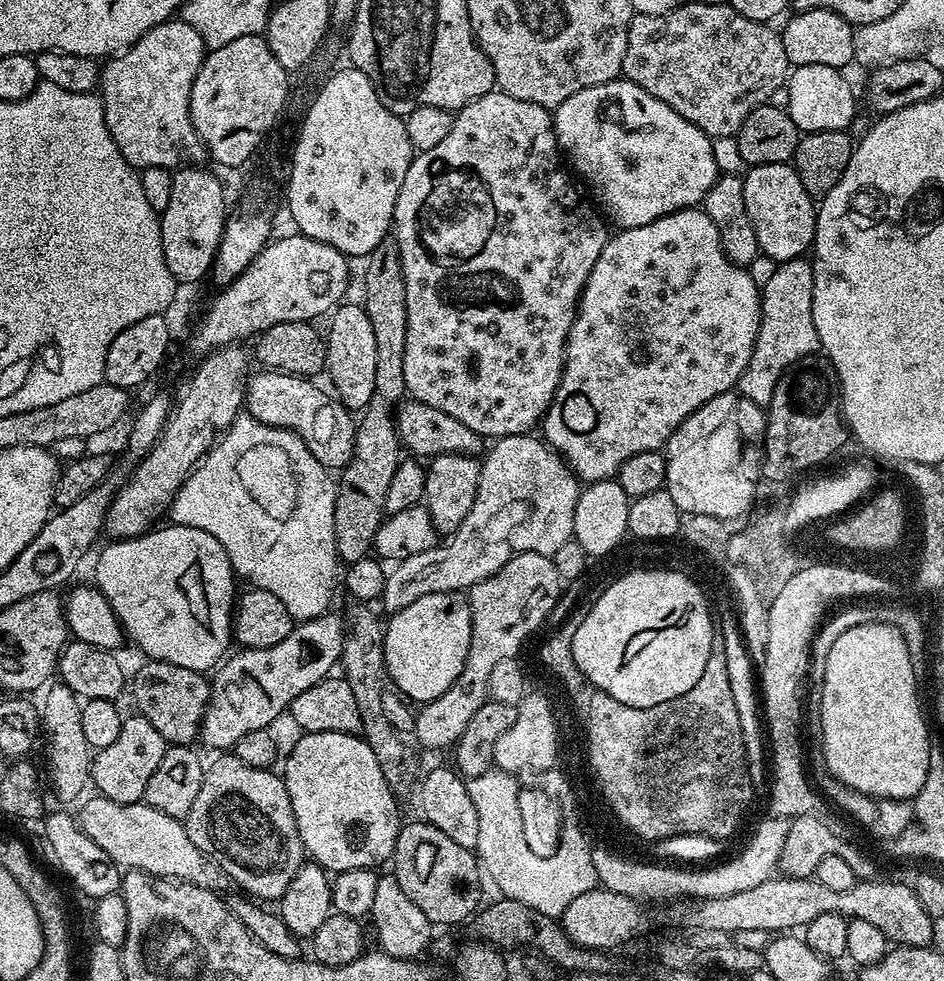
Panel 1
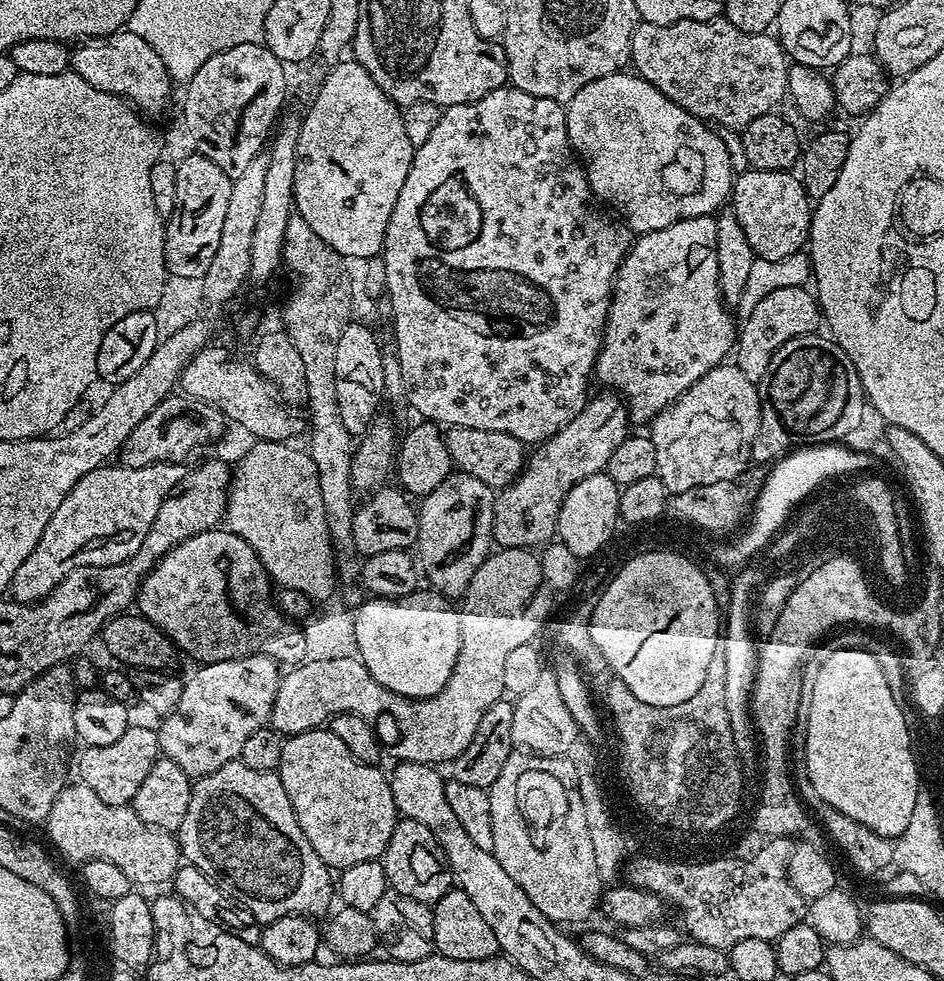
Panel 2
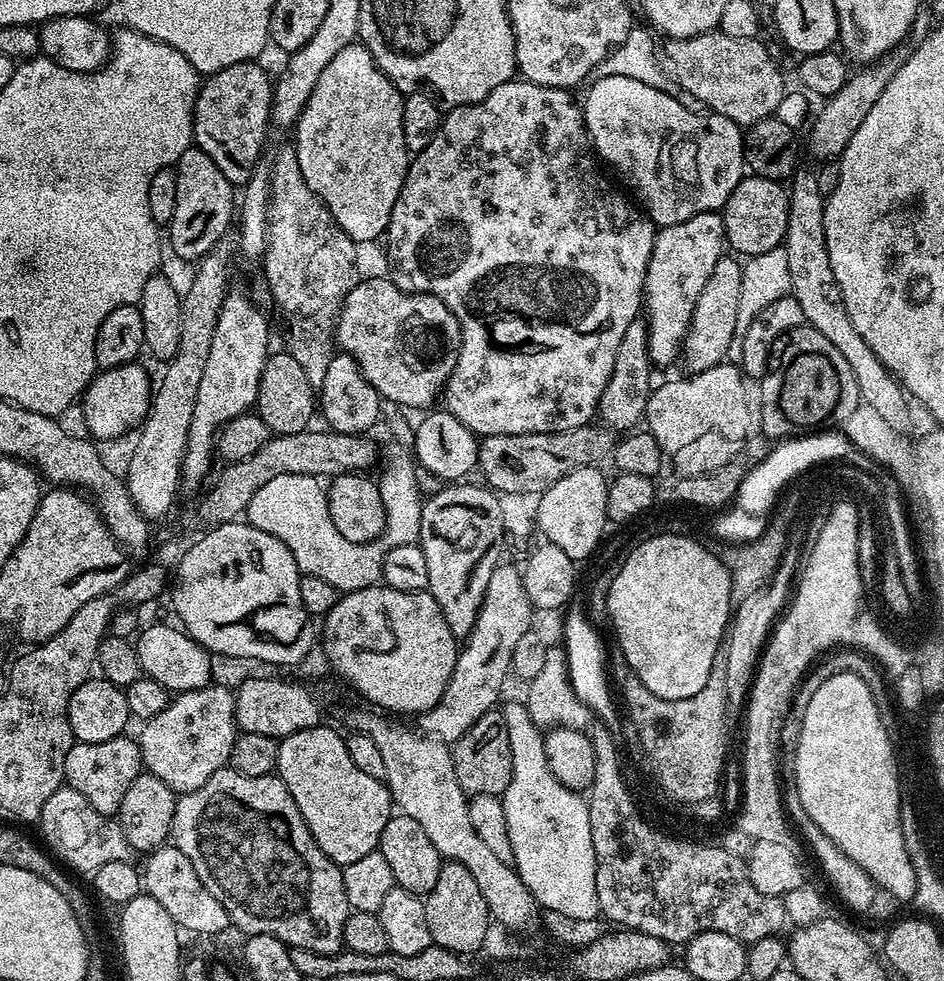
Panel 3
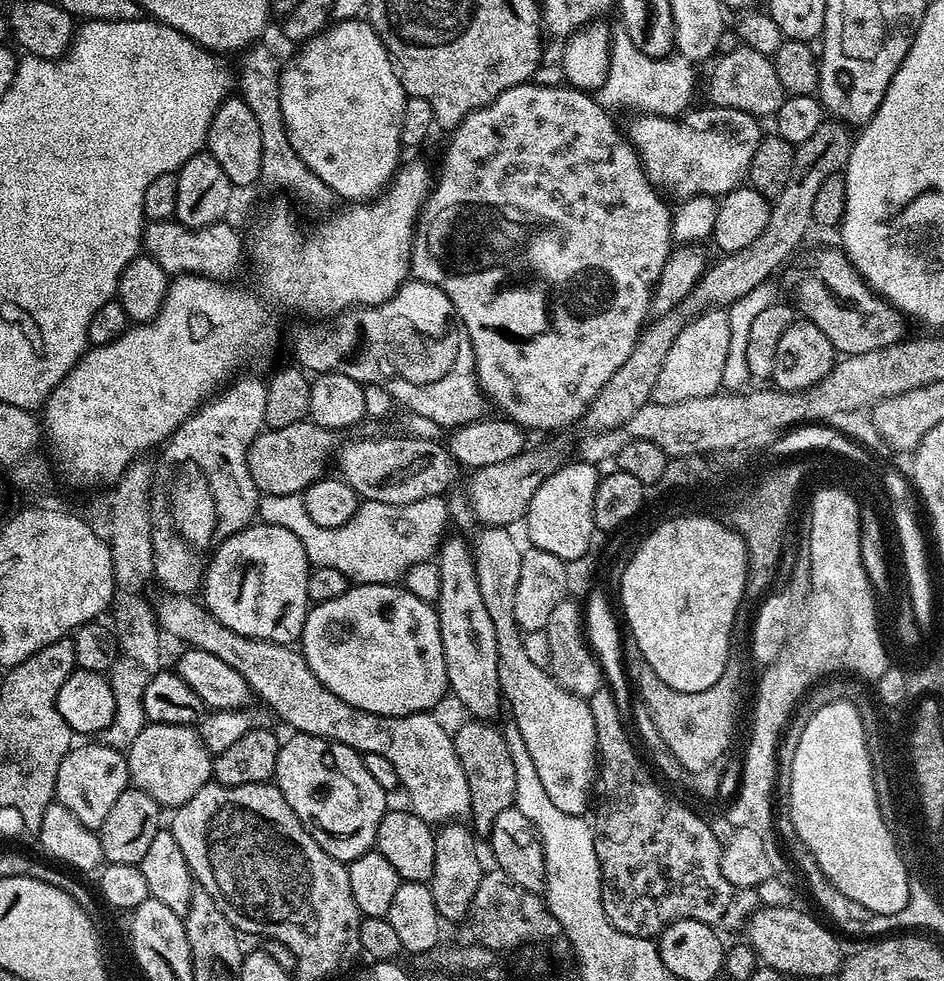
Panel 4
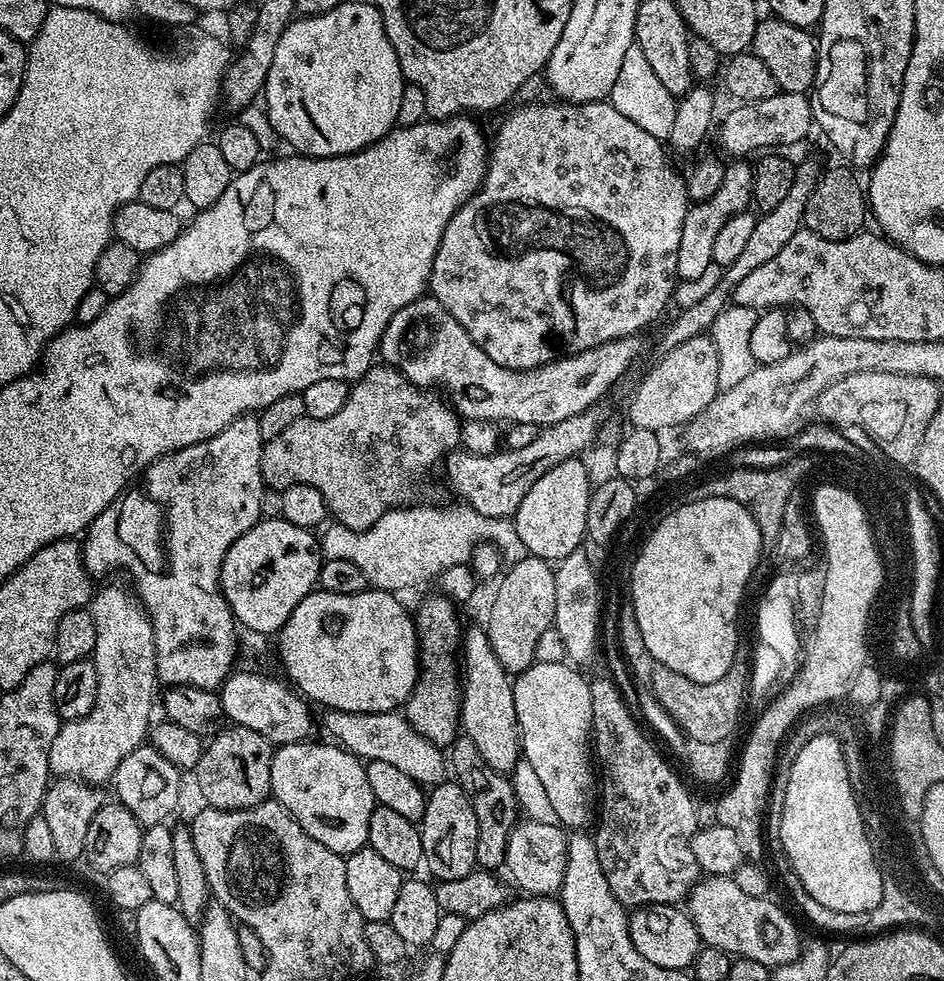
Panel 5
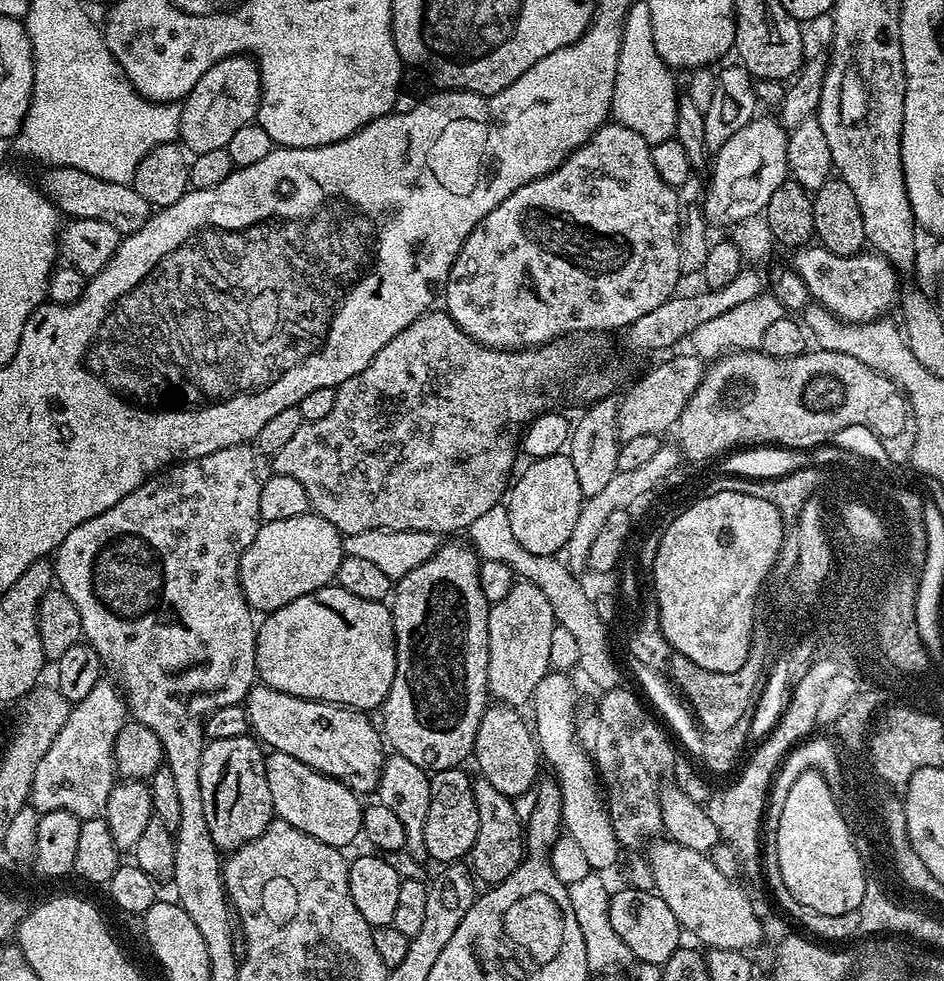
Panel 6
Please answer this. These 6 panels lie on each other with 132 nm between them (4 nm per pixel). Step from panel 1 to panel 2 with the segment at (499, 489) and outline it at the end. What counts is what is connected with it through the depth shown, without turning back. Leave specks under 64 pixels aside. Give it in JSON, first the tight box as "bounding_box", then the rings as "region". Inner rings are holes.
{"bounding_box":[492,390,630,549],"region":[[[612,390],[601,391],[601,396],[593,395],[584,409],[575,416],[558,434],[554,434],[549,440],[535,449],[536,452],[527,457],[526,467],[514,483],[509,484],[496,497],[496,517],[492,527],[492,535],[495,543],[500,548],[526,548],[535,549],[545,542],[551,541],[557,535],[556,523],[560,514],[560,507],[566,498],[566,494],[582,478],[590,478],[590,474],[598,474],[607,469],[610,462],[610,454],[630,434],[630,421],[628,418],[628,405],[624,397]]]}

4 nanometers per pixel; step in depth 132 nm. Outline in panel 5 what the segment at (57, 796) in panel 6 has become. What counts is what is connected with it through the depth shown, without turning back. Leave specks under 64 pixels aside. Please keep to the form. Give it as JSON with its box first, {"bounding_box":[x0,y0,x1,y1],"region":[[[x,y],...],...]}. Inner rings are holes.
{"bounding_box":[50,584,158,786],"region":[[[108,584],[101,592],[99,589],[90,601],[90,611],[92,617],[96,619],[96,629],[98,630],[96,648],[90,657],[98,674],[98,698],[94,698],[94,710],[90,710],[90,714],[86,714],[86,718],[66,720],[61,723],[58,730],[58,738],[54,738],[54,746],[50,746],[50,766],[52,767],[51,775],[53,777],[82,780],[84,783],[93,786],[104,786],[104,784],[107,785],[111,781],[112,775],[118,770],[118,762],[122,762],[122,758],[126,758],[126,754],[130,754],[135,748],[141,747],[149,735],[150,721],[148,722],[148,719],[152,716],[152,691],[158,688],[156,679],[156,647],[154,646],[154,630],[152,629],[152,624],[148,621],[148,611],[144,609],[143,602],[138,599],[131,587],[125,586],[123,588],[120,584]]]}

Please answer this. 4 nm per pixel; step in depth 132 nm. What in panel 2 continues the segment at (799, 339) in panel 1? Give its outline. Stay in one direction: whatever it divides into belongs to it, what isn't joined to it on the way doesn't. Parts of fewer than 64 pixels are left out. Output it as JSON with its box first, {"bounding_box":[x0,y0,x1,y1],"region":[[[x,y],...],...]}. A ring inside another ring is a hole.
{"bounding_box":[734,285,821,385],"region":[[[796,285],[773,290],[751,311],[750,318],[739,325],[734,363],[740,367],[742,374],[746,374],[746,378],[750,378],[750,382],[759,385],[770,366],[770,358],[774,358],[778,349],[786,346],[790,338],[813,335],[821,324],[820,306],[807,287]]]}

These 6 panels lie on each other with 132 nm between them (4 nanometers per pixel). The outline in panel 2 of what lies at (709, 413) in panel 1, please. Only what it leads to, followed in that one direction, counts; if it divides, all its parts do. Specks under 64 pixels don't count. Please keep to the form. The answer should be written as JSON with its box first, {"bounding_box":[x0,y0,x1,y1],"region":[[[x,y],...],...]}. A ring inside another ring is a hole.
{"bounding_box":[650,362,760,493],"region":[[[734,362],[714,366],[686,394],[679,396],[666,410],[662,410],[650,422],[650,435],[654,442],[654,454],[658,454],[656,475],[668,487],[669,493],[706,486],[708,482],[734,480],[746,471],[752,460],[752,445],[760,429],[760,388]]]}

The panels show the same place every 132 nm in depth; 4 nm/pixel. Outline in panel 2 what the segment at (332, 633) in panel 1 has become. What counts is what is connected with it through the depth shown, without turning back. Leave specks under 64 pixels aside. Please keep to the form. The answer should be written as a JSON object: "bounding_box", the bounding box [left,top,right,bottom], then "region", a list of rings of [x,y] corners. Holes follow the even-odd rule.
{"bounding_box":[158,656,282,778],"region":[[[243,656],[237,660],[200,664],[197,669],[192,677],[184,680],[182,698],[176,709],[158,724],[163,759],[178,762],[178,766],[182,766],[182,770],[186,770],[186,774],[193,778],[208,776],[226,766],[226,762],[239,760],[246,738],[269,723],[272,703],[278,694],[282,677],[281,665],[268,656]]]}

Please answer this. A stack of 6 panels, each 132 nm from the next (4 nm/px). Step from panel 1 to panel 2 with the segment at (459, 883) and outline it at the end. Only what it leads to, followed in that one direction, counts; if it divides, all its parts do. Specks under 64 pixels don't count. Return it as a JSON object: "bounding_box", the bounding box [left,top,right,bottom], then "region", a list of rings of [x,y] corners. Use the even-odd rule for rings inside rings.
{"bounding_box":[382,819,454,906],"region":[[[397,819],[394,834],[390,834],[390,842],[382,859],[389,889],[398,894],[406,894],[406,898],[414,898],[431,906],[454,887],[446,854],[438,844],[438,838],[434,838],[434,834],[430,834],[430,830],[422,826],[422,822]]]}

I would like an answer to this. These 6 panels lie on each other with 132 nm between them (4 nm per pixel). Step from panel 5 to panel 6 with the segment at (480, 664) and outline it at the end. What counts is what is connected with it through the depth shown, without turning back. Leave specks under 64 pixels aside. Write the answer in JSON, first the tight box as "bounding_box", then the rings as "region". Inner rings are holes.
{"bounding_box":[474,702,541,798],"region":[[[492,702],[487,705],[482,714],[482,722],[478,726],[474,761],[480,767],[479,775],[490,786],[495,786],[501,794],[519,798],[523,792],[531,793],[538,777],[541,775],[541,750],[529,721],[520,720],[515,707]]]}

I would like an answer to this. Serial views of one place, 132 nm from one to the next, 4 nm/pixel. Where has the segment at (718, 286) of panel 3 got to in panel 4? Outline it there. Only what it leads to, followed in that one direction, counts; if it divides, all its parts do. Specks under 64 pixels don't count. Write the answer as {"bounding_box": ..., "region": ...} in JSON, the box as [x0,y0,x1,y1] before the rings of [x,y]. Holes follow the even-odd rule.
{"bounding_box":[651,307,730,404],"region":[[[711,307],[689,321],[688,325],[675,338],[674,344],[667,351],[666,362],[659,371],[658,380],[654,384],[651,399],[657,404],[673,404],[686,402],[690,398],[706,398],[717,395],[721,391],[723,370],[730,347],[730,318],[723,307]]]}

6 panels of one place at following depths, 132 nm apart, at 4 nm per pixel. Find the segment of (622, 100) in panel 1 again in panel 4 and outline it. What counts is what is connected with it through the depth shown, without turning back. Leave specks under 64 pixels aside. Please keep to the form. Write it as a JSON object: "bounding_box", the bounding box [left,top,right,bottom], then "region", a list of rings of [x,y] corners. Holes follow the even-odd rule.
{"bounding_box":[626,107,762,201],"region":[[[707,107],[700,108],[697,112],[688,110],[677,117],[636,114],[632,116],[634,117],[632,125],[626,128],[626,135],[636,147],[648,181],[656,185],[665,197],[676,196],[677,201],[688,200],[691,196],[719,198],[741,187],[742,181],[748,175],[748,167],[754,158],[754,150],[758,150],[758,142],[762,139],[761,121],[742,110]]]}

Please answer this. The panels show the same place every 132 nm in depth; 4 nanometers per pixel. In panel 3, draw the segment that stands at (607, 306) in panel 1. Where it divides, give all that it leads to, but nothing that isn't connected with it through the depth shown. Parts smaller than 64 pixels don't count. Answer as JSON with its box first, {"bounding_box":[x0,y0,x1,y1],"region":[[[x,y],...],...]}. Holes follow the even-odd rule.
{"bounding_box":[642,211,725,365],"region":[[[719,211],[696,212],[694,218],[657,231],[646,270],[642,305],[648,325],[648,353],[653,365],[672,364],[675,360],[677,363],[694,306],[698,306],[698,294],[702,294],[702,286],[706,286],[714,265],[725,252],[724,217]]]}

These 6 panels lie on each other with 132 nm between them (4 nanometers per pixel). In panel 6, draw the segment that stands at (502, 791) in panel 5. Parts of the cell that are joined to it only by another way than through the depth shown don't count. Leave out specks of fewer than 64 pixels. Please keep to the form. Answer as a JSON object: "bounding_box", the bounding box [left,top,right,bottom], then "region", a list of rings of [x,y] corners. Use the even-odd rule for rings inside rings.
{"bounding_box":[470,778,526,885],"region":[[[483,778],[473,779],[474,806],[478,806],[478,838],[470,853],[470,871],[481,885],[501,884],[524,861],[526,855],[526,824],[522,812],[515,808],[513,797],[501,794]]]}

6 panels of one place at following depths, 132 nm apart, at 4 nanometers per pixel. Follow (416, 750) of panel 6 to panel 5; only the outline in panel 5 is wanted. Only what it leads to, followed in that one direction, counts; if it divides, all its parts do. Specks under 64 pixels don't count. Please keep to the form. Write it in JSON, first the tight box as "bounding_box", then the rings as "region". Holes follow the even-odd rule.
{"bounding_box":[402,594,462,746],"region":[[[443,594],[435,595],[426,597],[414,612],[418,671],[414,690],[402,705],[402,715],[422,738],[437,746],[448,746],[461,731],[462,623],[457,605]]]}

